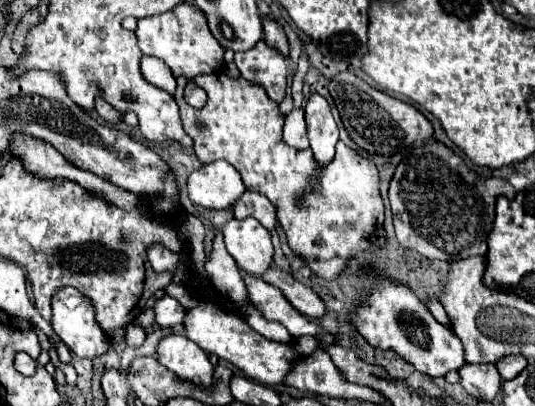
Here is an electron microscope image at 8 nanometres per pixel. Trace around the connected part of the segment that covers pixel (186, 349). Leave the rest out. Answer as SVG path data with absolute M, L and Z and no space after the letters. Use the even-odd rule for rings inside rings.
M169 334L161 338L157 346L157 356L159 364L169 368L183 380L201 386L209 386L213 382L213 366L207 354L199 350L199 346L195 346L195 342L191 342L187 336Z

